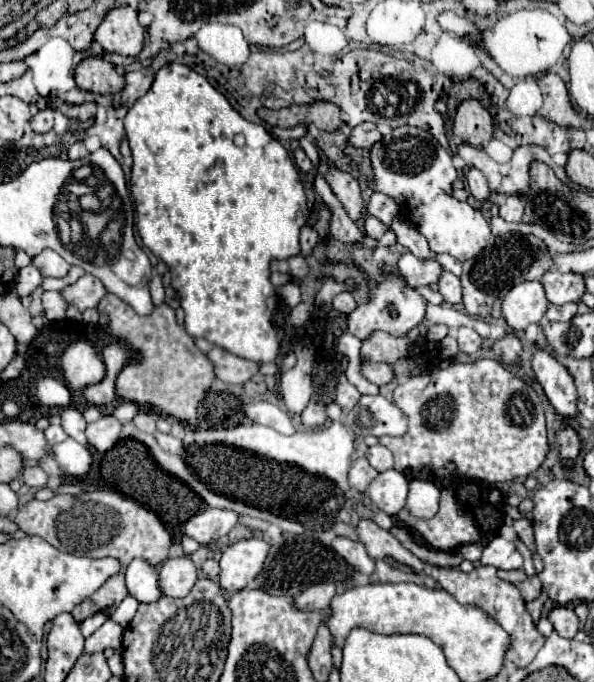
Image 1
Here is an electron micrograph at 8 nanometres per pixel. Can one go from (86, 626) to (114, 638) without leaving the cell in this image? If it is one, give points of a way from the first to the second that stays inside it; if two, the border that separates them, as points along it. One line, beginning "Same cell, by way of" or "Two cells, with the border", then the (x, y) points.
Two cells, with the border (85, 638), (95, 633), (109, 617)

